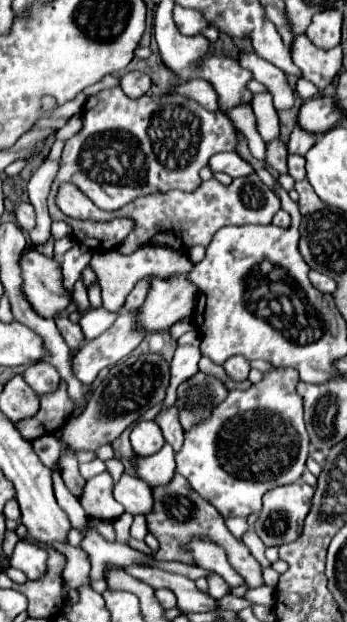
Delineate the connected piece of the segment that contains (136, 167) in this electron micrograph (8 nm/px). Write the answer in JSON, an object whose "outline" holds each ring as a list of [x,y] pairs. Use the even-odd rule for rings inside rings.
{"outline":[[[121,88],[101,90],[99,94],[87,98],[81,112],[81,120],[83,120],[83,128],[71,140],[65,142],[65,148],[59,160],[59,172],[49,192],[49,214],[51,214],[51,220],[65,220],[73,228],[73,236],[85,246],[89,246],[93,252],[105,252],[105,250],[117,248],[117,244],[121,244],[121,240],[125,240],[125,236],[133,230],[133,220],[103,224],[103,222],[75,222],[67,218],[55,204],[55,194],[61,182],[77,184],[99,208],[121,208],[129,204],[131,200],[135,200],[137,196],[169,192],[169,190],[185,190],[185,192],[197,190],[201,184],[199,170],[207,166],[209,158],[217,152],[235,150],[237,146],[237,128],[223,112],[207,112],[195,100],[189,100],[177,94],[165,94],[165,96],[145,94],[139,100],[131,100],[123,94]],[[175,112],[177,112],[177,130],[171,128]]]}

